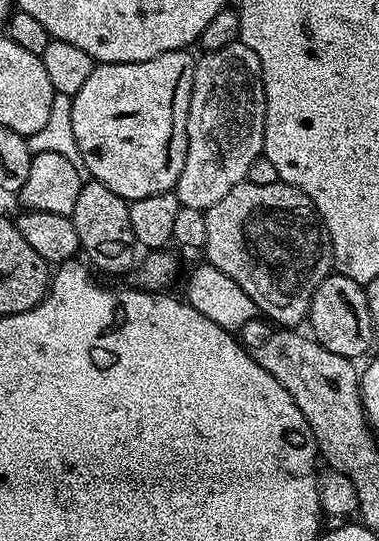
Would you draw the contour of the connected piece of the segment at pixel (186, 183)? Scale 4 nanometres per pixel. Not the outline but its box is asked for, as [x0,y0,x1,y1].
[174,41,265,211]

